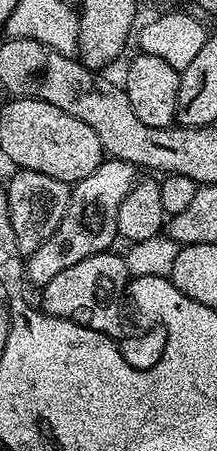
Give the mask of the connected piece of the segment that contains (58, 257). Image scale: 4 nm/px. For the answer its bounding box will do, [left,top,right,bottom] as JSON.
[25,157,136,289]

